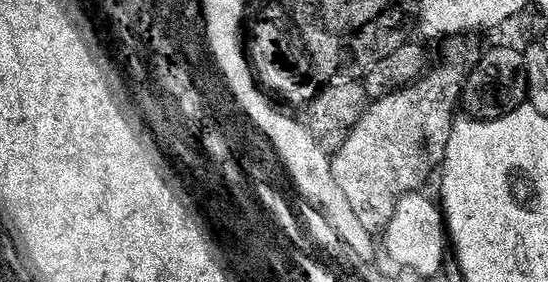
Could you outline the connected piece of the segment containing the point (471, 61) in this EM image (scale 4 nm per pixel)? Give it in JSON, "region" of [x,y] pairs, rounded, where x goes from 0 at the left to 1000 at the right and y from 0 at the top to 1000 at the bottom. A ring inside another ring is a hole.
{"region":[[[852,124],[821,135],[810,156],[816,160],[808,174],[808,202],[816,213],[810,230],[796,227],[770,280],[743,316],[679,355],[651,450],[644,450],[637,493],[630,493],[626,518],[604,557],[615,660],[630,684],[630,706],[641,713],[644,748],[677,830],[704,816],[732,702],[743,681],[766,681],[774,667],[772,652],[792,613],[796,624],[797,603],[807,589],[812,535],[819,521],[819,479],[834,426],[830,383],[839,383],[845,305],[852,298],[854,238],[863,238],[878,209],[878,174],[874,188],[872,167],[859,145],[865,142]]]}

